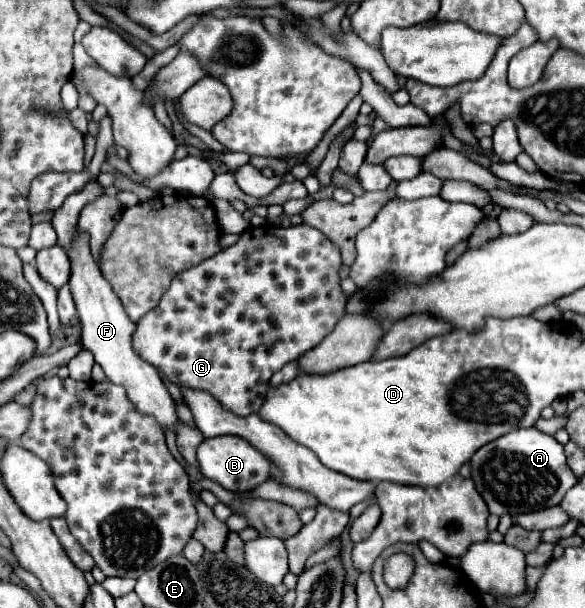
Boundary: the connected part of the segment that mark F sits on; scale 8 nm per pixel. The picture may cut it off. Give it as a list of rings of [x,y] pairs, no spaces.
[[[75,228],[73,242],[67,248],[67,256],[71,260],[71,276],[69,276],[69,288],[77,306],[77,314],[81,320],[81,342],[83,346],[95,356],[95,362],[103,368],[107,380],[111,380],[117,386],[123,386],[127,390],[129,400],[137,406],[141,414],[151,414],[161,428],[175,428],[177,424],[177,412],[175,402],[171,394],[167,392],[165,384],[159,378],[159,372],[155,366],[145,362],[133,348],[133,332],[135,322],[129,320],[129,316],[123,310],[121,300],[109,286],[107,278],[99,270],[91,250],[89,250],[89,236]]]

